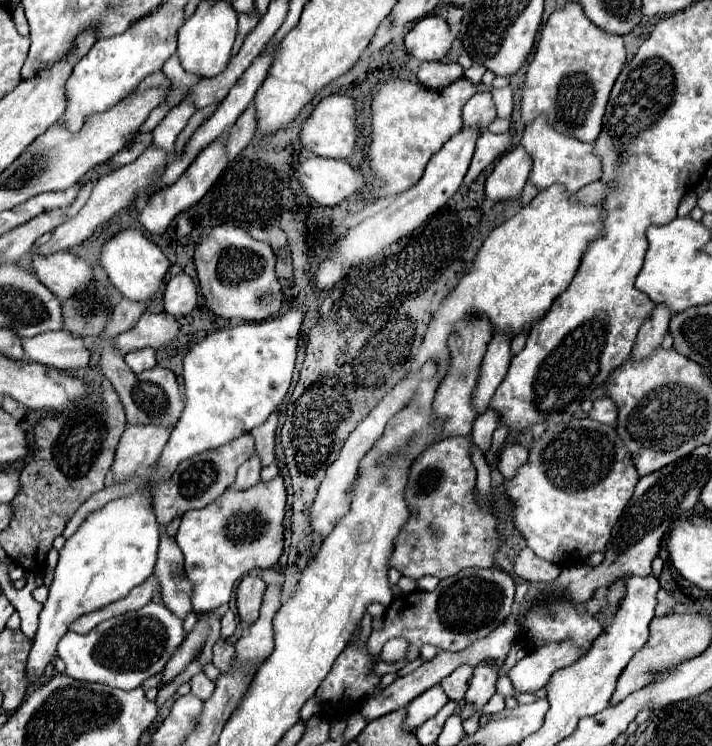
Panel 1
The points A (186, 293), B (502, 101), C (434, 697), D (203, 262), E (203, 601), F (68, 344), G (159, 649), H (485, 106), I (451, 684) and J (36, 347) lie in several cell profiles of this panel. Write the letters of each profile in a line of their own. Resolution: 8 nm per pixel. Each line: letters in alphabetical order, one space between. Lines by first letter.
A
B
C
D
E
F J
G
H
I

